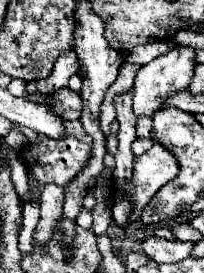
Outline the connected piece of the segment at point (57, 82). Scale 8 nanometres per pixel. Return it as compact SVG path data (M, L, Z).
M72 49L68 53L62 53L56 61L50 77L29 82L26 87L25 95L28 94L48 94L50 91L58 91L60 87L68 85L70 75L76 73L76 55Z

